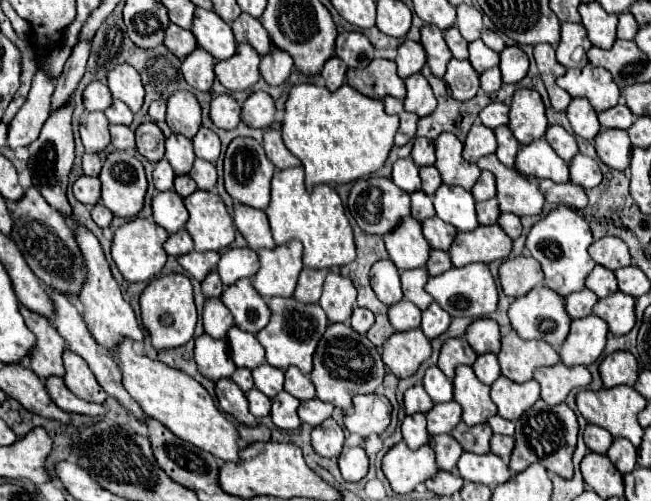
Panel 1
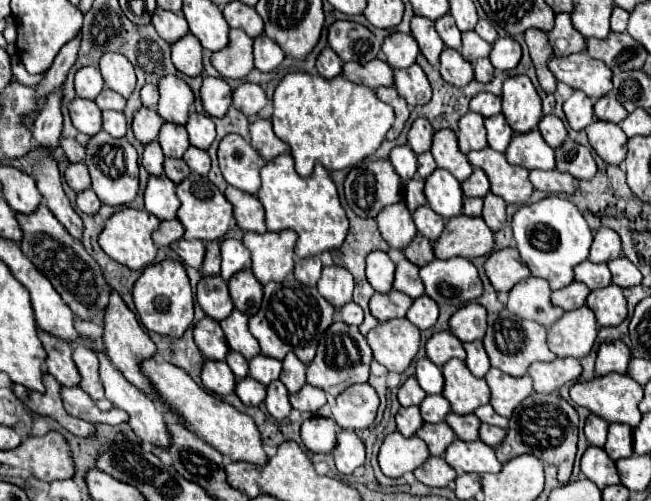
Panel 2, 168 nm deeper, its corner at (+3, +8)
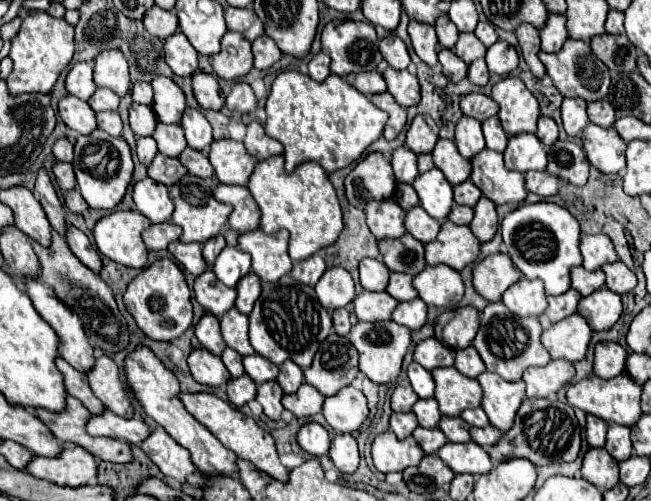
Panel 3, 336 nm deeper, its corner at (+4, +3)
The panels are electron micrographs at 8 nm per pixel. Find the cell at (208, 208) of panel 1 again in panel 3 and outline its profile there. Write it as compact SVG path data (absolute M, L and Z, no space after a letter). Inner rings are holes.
M186 174L182 180L178 180L172 188L170 188L170 200L174 202L174 212L170 222L180 226L184 232L180 236L182 242L200 242L204 244L206 240L210 240L212 236L216 236L220 232L220 228L228 222L228 216L232 212L232 206L226 206L222 202L218 202L212 196L210 186L192 174Z

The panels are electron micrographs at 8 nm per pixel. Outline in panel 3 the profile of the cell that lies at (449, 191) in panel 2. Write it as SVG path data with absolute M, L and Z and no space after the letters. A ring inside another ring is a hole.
M432 168L430 172L418 174L416 180L412 182L412 186L420 198L420 206L432 218L444 222L454 204L452 186L446 182L444 174L438 168Z

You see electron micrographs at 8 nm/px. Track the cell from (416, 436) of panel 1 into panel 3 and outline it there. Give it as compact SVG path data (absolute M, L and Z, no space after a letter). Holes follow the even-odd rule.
M394 412L390 416L390 430L402 440L408 438L414 432L416 426L418 426L418 422L416 422L416 416L412 412L406 412L406 414L396 414Z

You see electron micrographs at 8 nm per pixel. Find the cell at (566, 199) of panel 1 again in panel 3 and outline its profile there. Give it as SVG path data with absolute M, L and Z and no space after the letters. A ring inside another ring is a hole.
M526 172L526 188L538 196L554 196L558 192L560 178L548 172Z

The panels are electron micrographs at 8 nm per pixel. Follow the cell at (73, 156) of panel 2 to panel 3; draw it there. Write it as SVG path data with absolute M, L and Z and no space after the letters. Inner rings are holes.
M58 138L52 146L52 154L60 162L72 162L72 144L66 138Z

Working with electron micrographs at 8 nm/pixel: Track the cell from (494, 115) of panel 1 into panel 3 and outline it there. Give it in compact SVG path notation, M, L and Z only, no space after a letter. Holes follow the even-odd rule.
M474 92L474 94L466 94L460 98L460 110L464 116L472 116L482 122L498 112L498 104L490 96Z

